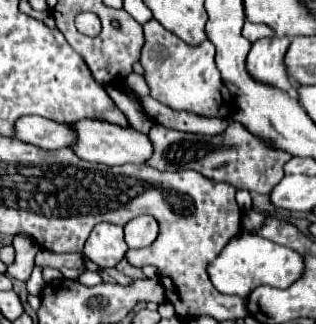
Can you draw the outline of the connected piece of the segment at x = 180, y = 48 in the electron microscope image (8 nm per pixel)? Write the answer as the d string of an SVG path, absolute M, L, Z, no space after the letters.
M152 19L144 25L144 47L140 51L140 65L144 67L144 79L150 87L150 95L170 109L194 111L210 117L230 117L234 99L220 79L220 71L214 63L214 45L210 41L190 47Z

